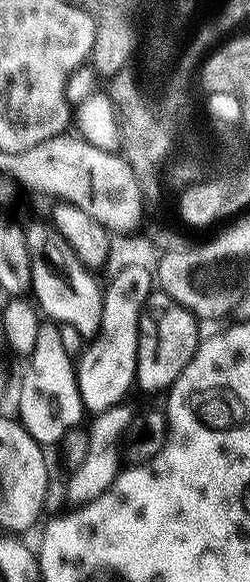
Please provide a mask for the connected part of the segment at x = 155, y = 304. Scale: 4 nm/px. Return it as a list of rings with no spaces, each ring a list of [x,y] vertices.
[[[160,291],[149,294],[145,309],[141,312],[139,323],[139,343],[137,344],[137,380],[136,388],[145,393],[157,393],[168,390],[179,379],[183,367],[191,363],[199,344],[197,337],[198,318],[190,309],[177,305],[175,299]]]

